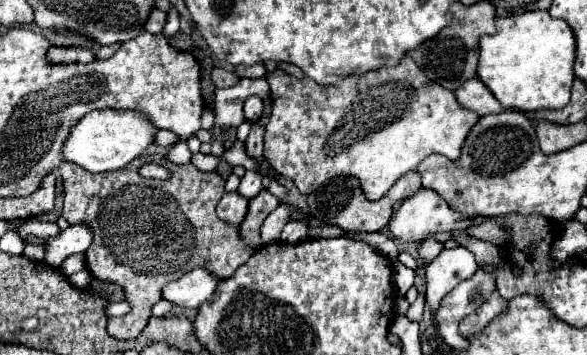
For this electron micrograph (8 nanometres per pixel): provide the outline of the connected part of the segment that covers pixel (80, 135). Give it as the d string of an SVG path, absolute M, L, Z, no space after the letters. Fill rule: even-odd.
M92 110L82 116L74 128L70 130L68 138L62 144L62 156L68 162L82 166L88 172L108 172L126 166L130 160L138 158L152 144L152 136L156 128L150 126L144 114L132 110Z

